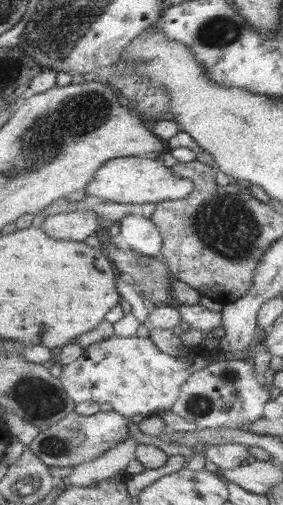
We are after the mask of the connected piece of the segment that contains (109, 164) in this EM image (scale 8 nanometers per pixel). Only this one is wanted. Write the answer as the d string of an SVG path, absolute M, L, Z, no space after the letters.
M119 157L108 160L98 171L94 181L86 187L86 194L104 200L107 203L121 203L142 205L152 203L157 205L164 201L186 199L195 189L194 182L180 178L174 174L173 169L166 167L162 159L149 157Z

